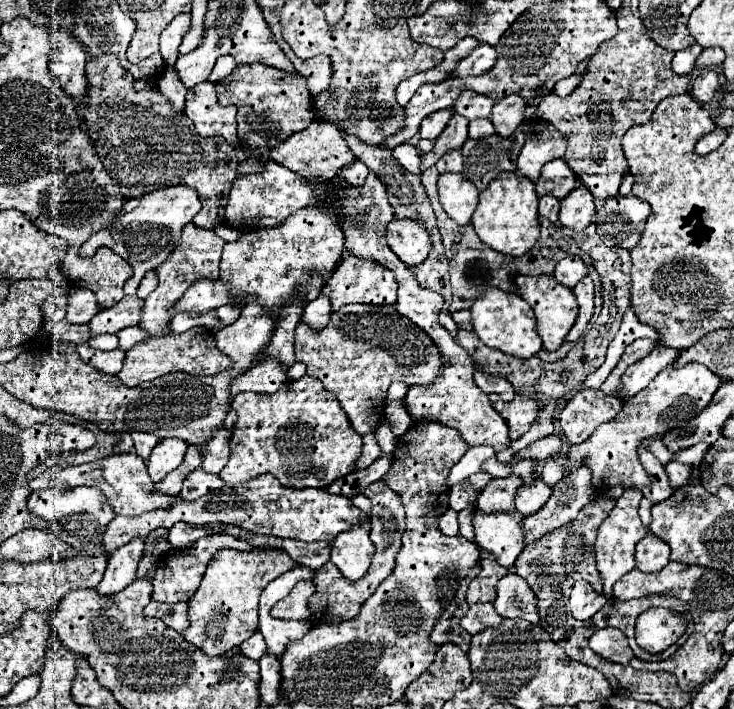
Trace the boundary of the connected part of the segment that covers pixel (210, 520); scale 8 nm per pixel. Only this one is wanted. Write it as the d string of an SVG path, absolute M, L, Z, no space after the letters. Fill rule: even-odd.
M262 474L260 478L242 482L238 486L222 486L220 490L214 490L192 502L180 496L172 498L168 510L152 510L140 516L116 516L104 534L102 548L106 552L112 552L124 546L126 542L130 542L132 538L144 540L150 532L158 528L172 528L176 522L190 522L194 526L224 522L262 536L298 538L302 542L318 542L318 540L332 542L336 534L348 530L360 520L362 520L362 512L350 502L350 498L334 496L326 490L316 490L316 488L302 488L302 490L284 488L278 482L278 478L274 478L272 474Z

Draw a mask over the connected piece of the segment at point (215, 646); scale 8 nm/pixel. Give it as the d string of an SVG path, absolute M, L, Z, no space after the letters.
M218 550L204 572L198 592L188 600L190 626L182 636L208 656L222 656L226 650L240 646L258 630L258 600L262 590L292 568L296 568L296 562L284 550L270 550L268 558L260 558L260 552L256 550Z

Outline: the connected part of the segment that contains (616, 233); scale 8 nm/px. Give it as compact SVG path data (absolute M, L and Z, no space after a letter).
M614 196L596 210L594 224L606 246L632 250L640 242L648 216L650 206L644 200L636 196Z

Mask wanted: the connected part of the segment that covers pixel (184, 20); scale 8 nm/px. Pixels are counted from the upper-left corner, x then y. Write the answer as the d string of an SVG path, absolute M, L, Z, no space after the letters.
M180 14L178 18L174 18L174 22L170 22L170 26L162 32L160 38L160 54L164 58L164 62L168 66L172 66L178 58L178 46L184 38L184 34L190 28L190 14Z

